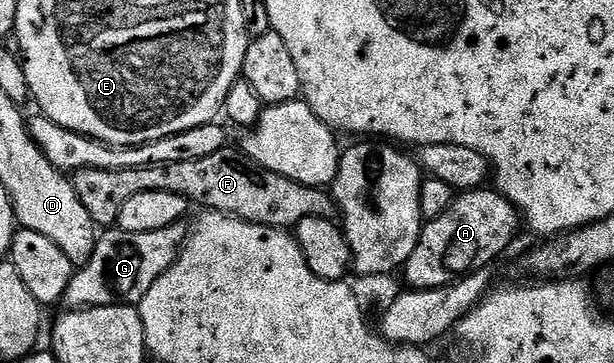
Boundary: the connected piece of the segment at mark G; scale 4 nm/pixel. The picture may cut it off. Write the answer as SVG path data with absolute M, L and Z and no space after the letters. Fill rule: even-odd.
M185 221L167 225L167 229L151 229L151 233L127 233L120 229L102 230L98 234L97 244L91 257L74 270L65 290L64 306L69 309L80 309L82 307L119 307L140 304L147 289L151 289L151 285L155 285L155 281L159 281L159 277L163 277L163 273L167 273L171 265L175 265L175 261L181 255L181 248L188 240L190 230L190 224Z

